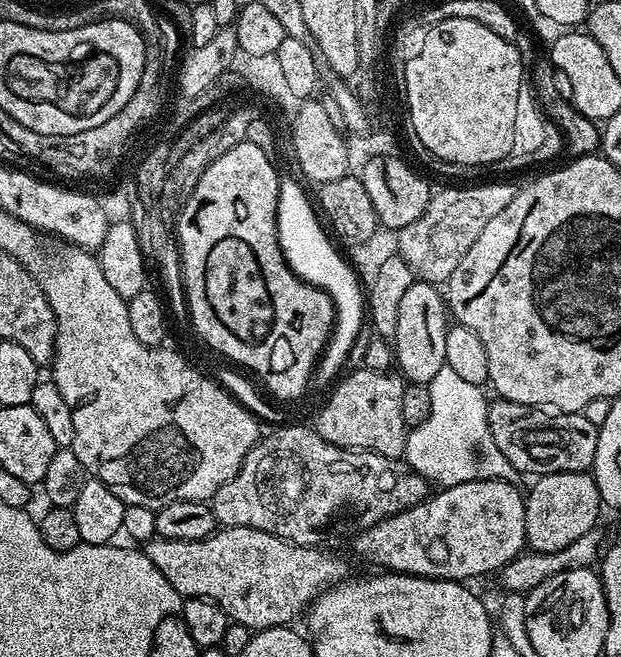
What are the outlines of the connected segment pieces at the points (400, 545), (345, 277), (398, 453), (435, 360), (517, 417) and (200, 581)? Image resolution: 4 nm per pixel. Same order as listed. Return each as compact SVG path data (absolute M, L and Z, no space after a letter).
M472 480L465 484L455 484L453 488L445 488L429 495L427 500L423 500L418 506L414 506L410 510L402 510L398 514L394 514L390 518L386 518L382 522L378 522L374 526L364 529L362 532L355 533L356 552L360 556L365 556L368 560L373 560L376 564L381 564L381 569L389 572L398 572L405 576L430 576L433 580L455 580L457 582L471 581L471 576L484 576L487 572L492 574L499 573L504 565L509 564L515 556L525 551L528 539L526 538L526 510L524 502L526 499L523 491L519 492L519 487L515 483L508 480Z
M281 179L278 200L280 222L276 226L276 231L280 235L280 249L284 252L286 262L292 270L309 284L324 289L332 299L332 306L340 308L340 317L335 319L339 323L337 336L332 340L331 347L324 345L324 351L318 361L318 369L322 377L329 377L335 381L345 371L344 363L347 362L348 355L351 354L352 347L360 336L360 323L363 320L365 323L366 296L363 291L360 293L360 284L356 281L351 266L340 257L339 250L332 245L333 237L326 231L313 201L312 204L308 201L303 188L305 185L299 179L297 180Z
M363 366L357 368L357 372L349 371L327 393L332 404L328 406L324 416L321 416L321 431L330 440L335 440L339 448L377 452L391 460L401 459L409 433L402 418L402 390L405 381L392 370L375 372Z
M413 282L398 305L397 336L394 343L394 364L407 383L428 385L434 374L446 367L444 359L449 327L450 313L441 289L435 284Z
M496 398L488 405L488 424L492 446L505 455L506 461L520 474L533 472L533 477L539 478L555 472L588 472L594 462L594 454L598 454L600 429L597 421L595 419L592 421L584 412L557 412L531 408L525 404Z
M221 527L205 540L175 540L155 535L151 540L143 541L142 551L154 566L158 566L158 570L162 570L162 578L174 586L181 598L201 596L213 600L222 606L229 621L251 630L291 625L292 619L303 617L328 588L348 580L350 576L347 562L338 553L327 552L324 546L295 544L253 528Z

